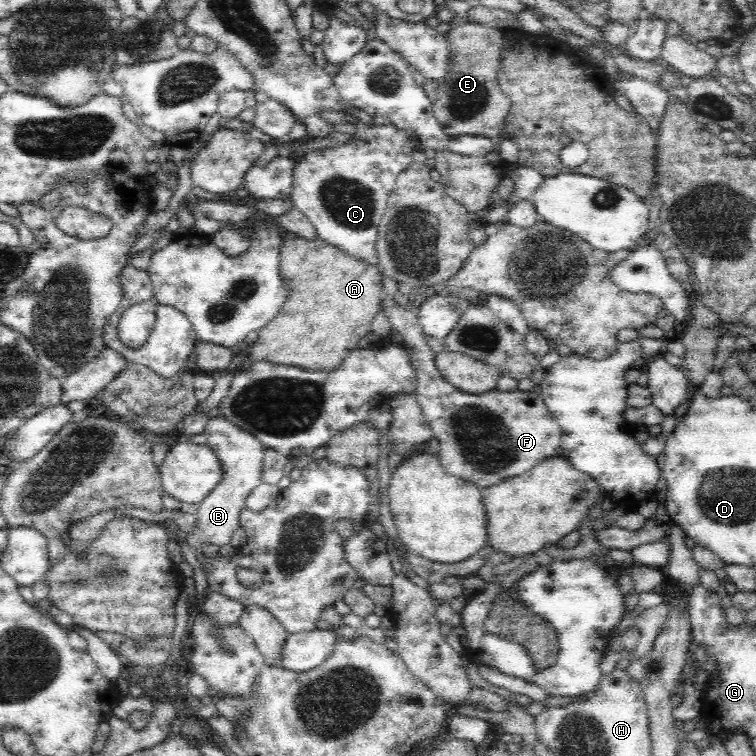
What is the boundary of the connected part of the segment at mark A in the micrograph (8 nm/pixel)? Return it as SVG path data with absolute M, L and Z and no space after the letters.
M300 236L284 239L281 248L280 272L291 288L290 298L283 306L280 316L276 316L276 322L270 322L259 330L256 341L252 344L252 348L246 350L248 356L243 356L243 360L248 359L254 363L270 360L280 365L324 372L336 369L348 356L348 352L356 348L364 336L370 334L372 321L382 308L383 274L377 265L341 251L340 248L317 236L316 238Z

